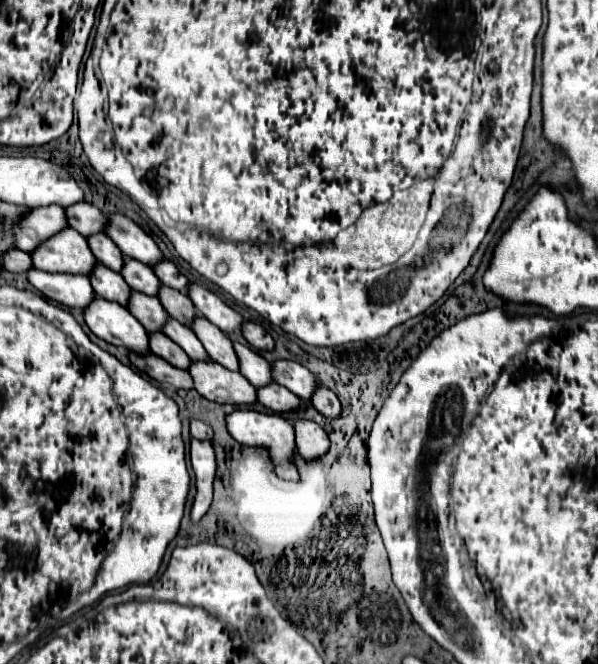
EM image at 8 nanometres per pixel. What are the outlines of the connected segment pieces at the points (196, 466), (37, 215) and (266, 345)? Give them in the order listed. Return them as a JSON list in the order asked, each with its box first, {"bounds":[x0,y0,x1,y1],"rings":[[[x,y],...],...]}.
[{"bounds":[190,439,216,523],"rings":[[[192,439],[190,461],[196,477],[196,497],[194,497],[190,517],[194,523],[198,523],[208,513],[212,503],[212,483],[216,477],[216,453],[212,441]]]},{"bounds":[14,205,68,253],"rings":[[[52,205],[52,207],[32,209],[14,227],[16,247],[32,253],[44,239],[50,239],[50,235],[58,235],[64,227],[68,227],[64,207]]]},{"bounds":[242,321,274,351],"rings":[[[248,321],[248,323],[242,325],[242,333],[254,349],[262,349],[262,351],[272,351],[274,349],[274,339],[264,331],[262,325],[256,325],[256,323]]]}]

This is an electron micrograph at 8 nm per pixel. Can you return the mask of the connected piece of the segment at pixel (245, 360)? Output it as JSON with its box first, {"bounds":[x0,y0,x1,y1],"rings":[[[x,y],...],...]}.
{"bounds":[234,343,272,387],"rings":[[[234,343],[234,347],[240,359],[240,371],[254,387],[266,387],[268,383],[272,383],[272,363],[270,361],[266,361],[262,355],[258,355],[246,345]]]}

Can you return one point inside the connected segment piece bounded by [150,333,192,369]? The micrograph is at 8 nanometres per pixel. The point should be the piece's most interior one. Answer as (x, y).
(160, 344)

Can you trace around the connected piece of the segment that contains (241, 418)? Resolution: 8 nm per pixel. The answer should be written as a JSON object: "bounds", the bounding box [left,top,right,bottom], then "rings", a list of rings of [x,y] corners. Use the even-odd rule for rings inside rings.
{"bounds":[226,409,300,481],"rings":[[[238,409],[238,411],[234,411],[226,417],[226,425],[228,425],[230,435],[238,443],[268,449],[268,453],[272,455],[272,461],[274,461],[274,471],[280,479],[288,479],[288,481],[298,481],[300,479],[298,467],[296,467],[296,461],[294,461],[294,457],[296,457],[294,427],[282,415],[270,415],[270,413],[250,411],[250,409]]]}

